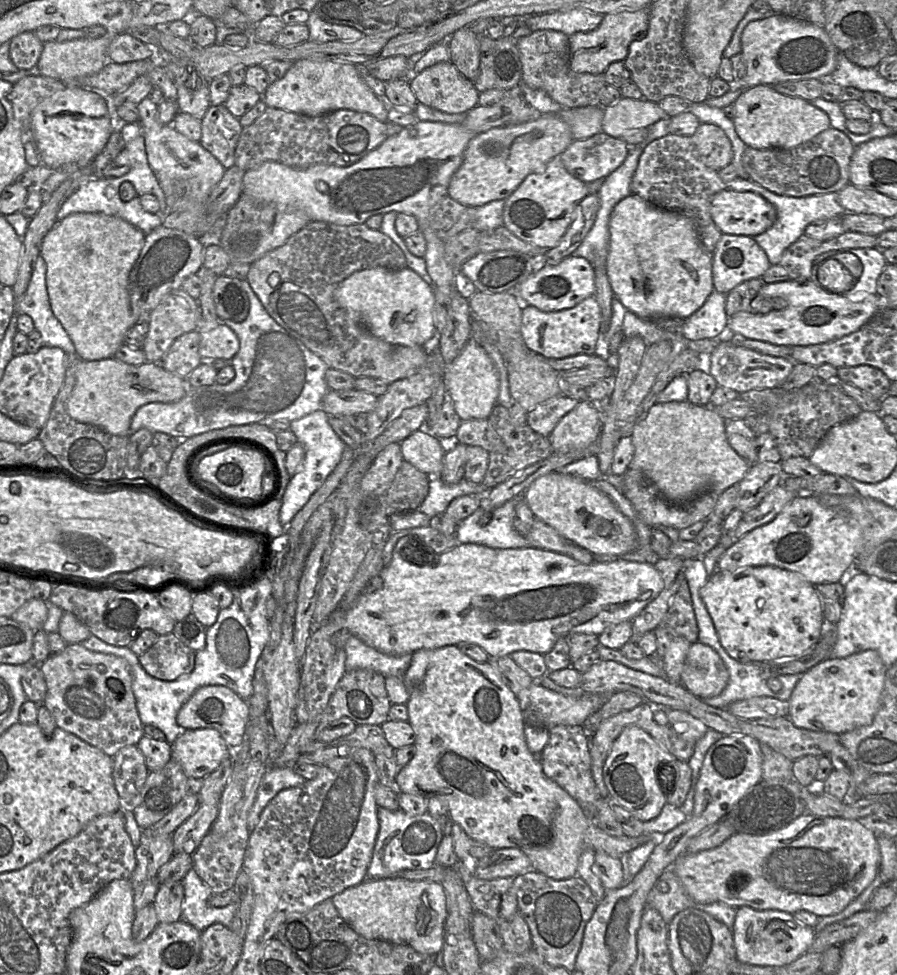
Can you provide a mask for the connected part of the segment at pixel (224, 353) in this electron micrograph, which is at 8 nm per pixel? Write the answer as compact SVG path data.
M220 322L215 328L200 332L199 353L203 360L232 360L239 351L236 334Z

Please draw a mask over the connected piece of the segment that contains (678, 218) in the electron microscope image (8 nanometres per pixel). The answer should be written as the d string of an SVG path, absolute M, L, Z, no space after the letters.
M629 195L613 208L609 218L607 276L614 295L627 311L641 319L687 319L701 308L714 290L713 254L702 244L691 218L656 207L638 195Z

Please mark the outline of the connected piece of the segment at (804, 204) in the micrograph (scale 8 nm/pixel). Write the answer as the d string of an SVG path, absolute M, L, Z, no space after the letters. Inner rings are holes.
M737 177L727 183L727 189L736 192L753 192L769 201L777 211L775 223L765 232L753 237L765 251L771 265L779 264L782 254L791 244L804 234L806 227L814 221L833 217L842 217L847 212L838 201L837 193L815 194L802 197L792 197L776 194L750 179Z

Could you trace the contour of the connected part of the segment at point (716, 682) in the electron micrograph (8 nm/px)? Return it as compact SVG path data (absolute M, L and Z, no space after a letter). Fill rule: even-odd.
M695 642L689 648L681 673L682 685L701 700L718 696L727 686L730 674L718 653Z

